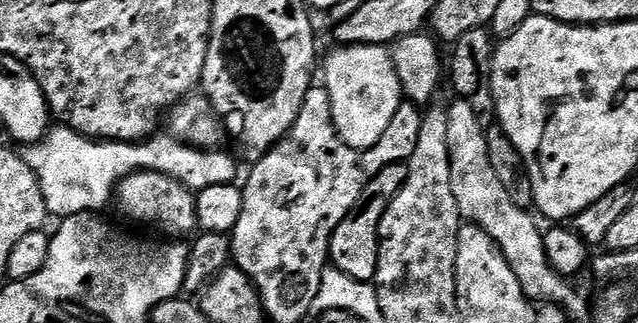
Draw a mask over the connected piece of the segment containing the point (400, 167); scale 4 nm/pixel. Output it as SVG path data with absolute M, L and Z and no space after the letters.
M392 163L387 169L379 169L375 177L363 189L359 201L343 217L343 221L335 229L335 233L329 239L329 257L332 266L338 267L347 277L355 277L364 283L373 283L377 278L377 266L379 265L379 225L383 221L383 213L387 213L387 205L403 189L407 181L408 166L404 163Z

